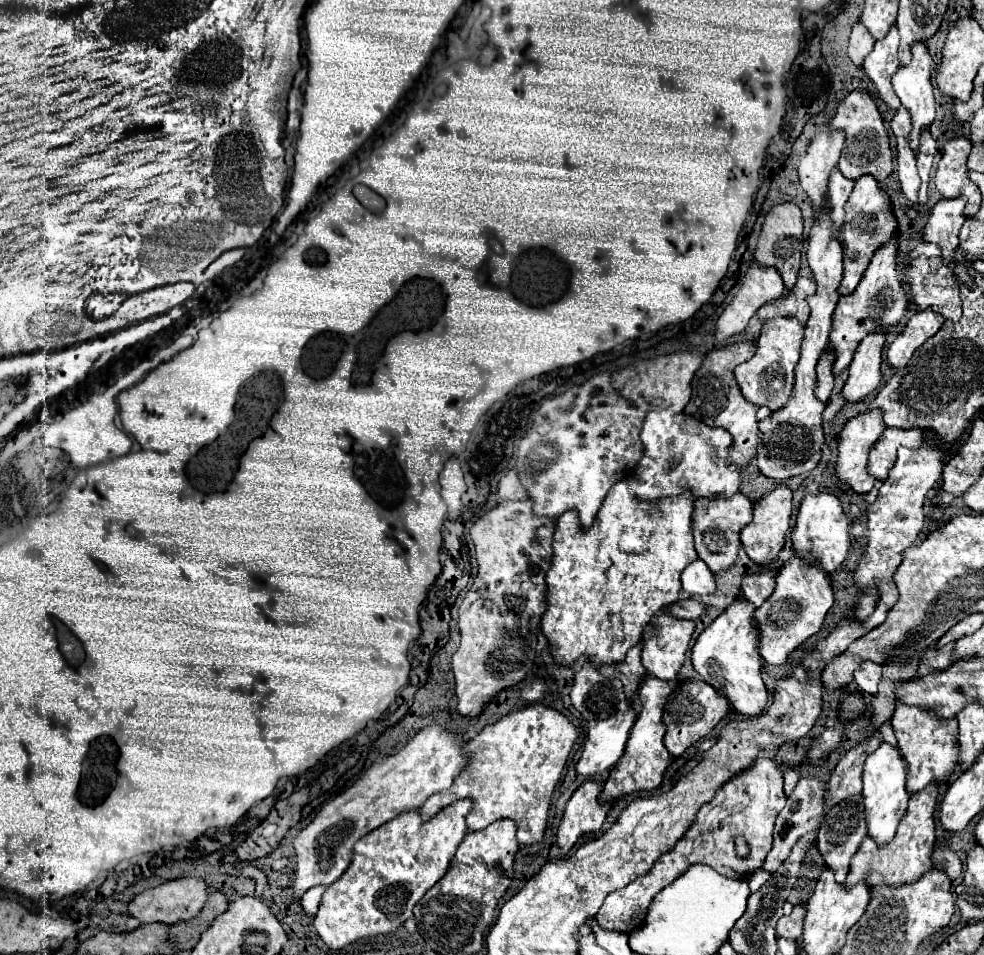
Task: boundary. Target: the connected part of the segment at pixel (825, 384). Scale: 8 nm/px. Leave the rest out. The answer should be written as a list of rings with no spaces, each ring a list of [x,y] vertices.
[[[830,346],[824,348],[824,352],[818,358],[818,366],[816,366],[816,376],[818,376],[818,384],[816,384],[816,398],[820,402],[828,402],[830,392],[834,388],[834,372],[832,372],[832,364],[834,364],[834,352],[830,350]]]

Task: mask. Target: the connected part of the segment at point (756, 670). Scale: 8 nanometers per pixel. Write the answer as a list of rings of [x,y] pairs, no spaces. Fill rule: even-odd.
[[[738,596],[718,618],[698,636],[692,648],[692,664],[702,680],[728,696],[734,710],[746,716],[756,716],[766,708],[768,692],[762,682],[762,656],[758,650],[758,624],[754,620],[756,606]]]

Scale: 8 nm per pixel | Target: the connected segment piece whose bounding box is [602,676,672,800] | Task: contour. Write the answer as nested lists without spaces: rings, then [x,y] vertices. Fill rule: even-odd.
[[[644,676],[642,684],[638,688],[638,698],[642,702],[642,710],[638,714],[638,720],[630,732],[626,752],[622,760],[610,770],[610,776],[604,784],[604,796],[602,800],[616,800],[624,794],[634,794],[640,790],[654,790],[660,786],[666,766],[670,764],[670,752],[666,750],[662,738],[666,732],[664,720],[662,720],[662,708],[666,704],[668,694],[672,692],[672,686],[664,680],[658,680],[654,676]]]

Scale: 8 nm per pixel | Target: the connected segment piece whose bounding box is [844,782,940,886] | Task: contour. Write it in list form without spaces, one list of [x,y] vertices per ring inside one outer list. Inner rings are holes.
[[[930,784],[930,788],[924,788],[922,792],[912,794],[908,812],[900,820],[900,826],[896,830],[896,836],[886,842],[884,846],[878,846],[870,836],[864,838],[858,852],[852,858],[850,872],[846,878],[846,886],[854,886],[866,878],[870,886],[876,884],[906,884],[918,880],[922,874],[926,874],[932,868],[932,848],[936,842],[936,810],[938,810],[938,796],[940,796],[940,784]]]

